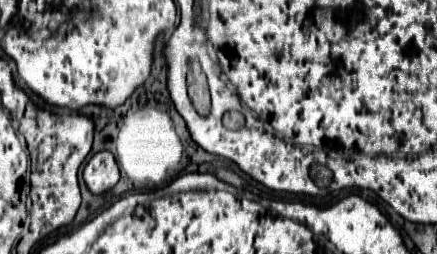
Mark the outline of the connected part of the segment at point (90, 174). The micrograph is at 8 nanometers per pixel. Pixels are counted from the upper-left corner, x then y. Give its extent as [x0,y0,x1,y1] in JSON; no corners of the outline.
[82,151,120,195]

